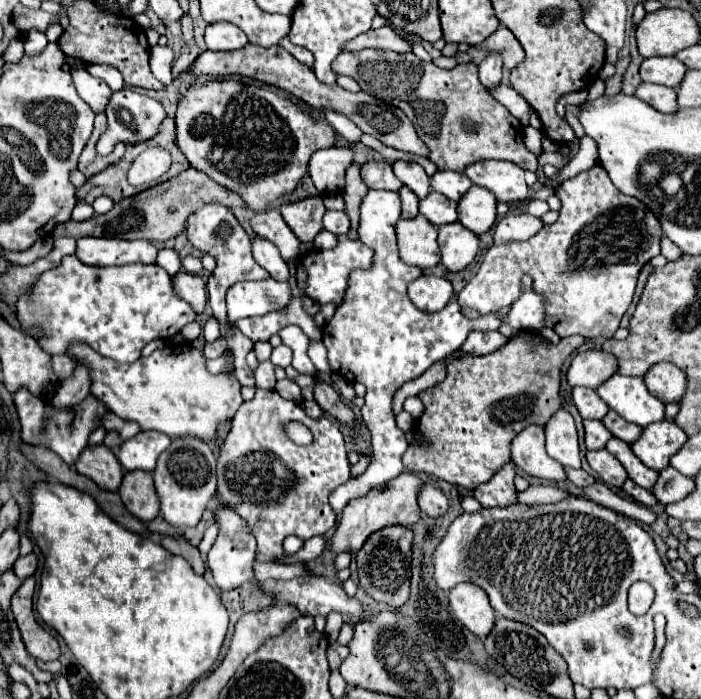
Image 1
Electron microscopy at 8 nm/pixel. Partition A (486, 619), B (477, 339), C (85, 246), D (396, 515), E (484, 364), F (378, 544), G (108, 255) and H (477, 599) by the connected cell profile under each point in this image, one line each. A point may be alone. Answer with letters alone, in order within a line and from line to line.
A H
B
C G
D
E
F

